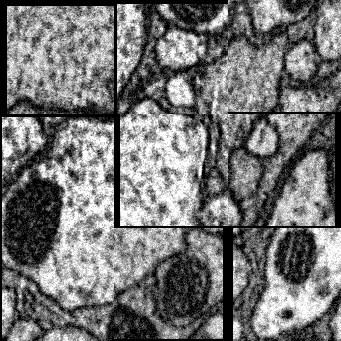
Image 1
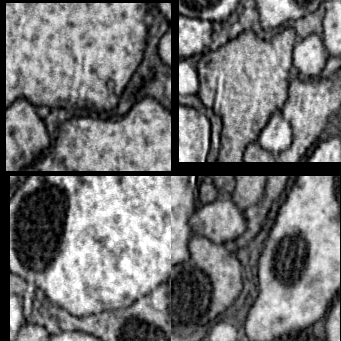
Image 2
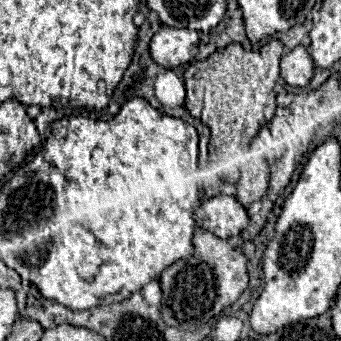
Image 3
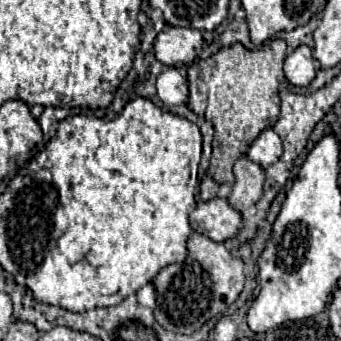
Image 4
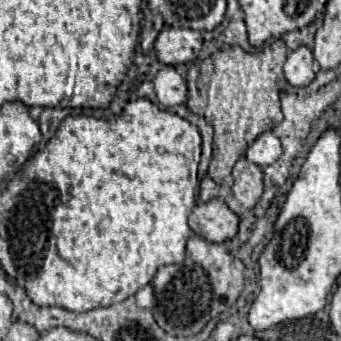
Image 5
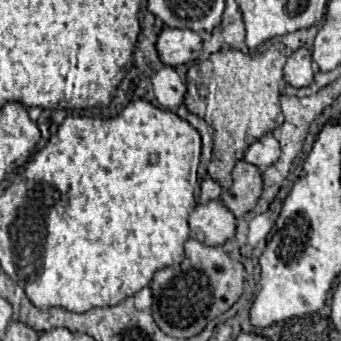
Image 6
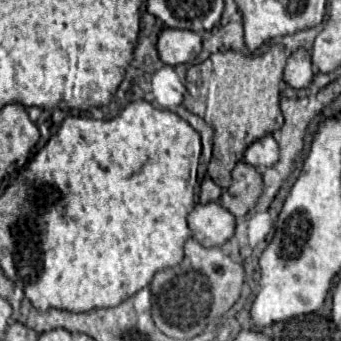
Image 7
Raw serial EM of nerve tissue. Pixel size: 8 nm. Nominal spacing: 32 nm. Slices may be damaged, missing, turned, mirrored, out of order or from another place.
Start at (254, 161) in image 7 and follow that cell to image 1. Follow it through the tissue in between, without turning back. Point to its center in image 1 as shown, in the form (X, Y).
(263, 141)

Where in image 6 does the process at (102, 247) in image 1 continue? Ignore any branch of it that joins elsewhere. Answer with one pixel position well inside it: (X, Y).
(108, 202)

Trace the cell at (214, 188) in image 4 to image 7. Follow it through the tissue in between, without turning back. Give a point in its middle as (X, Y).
(210, 193)

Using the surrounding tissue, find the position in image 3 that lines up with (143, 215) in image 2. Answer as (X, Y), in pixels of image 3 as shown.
(137, 207)

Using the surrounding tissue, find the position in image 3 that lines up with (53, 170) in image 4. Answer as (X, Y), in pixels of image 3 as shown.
(49, 172)

